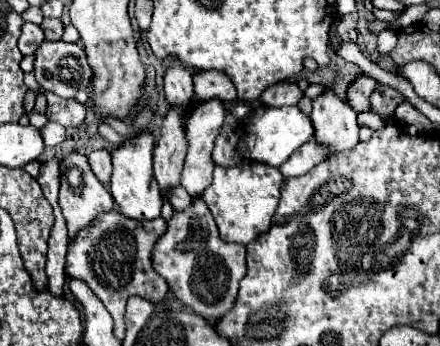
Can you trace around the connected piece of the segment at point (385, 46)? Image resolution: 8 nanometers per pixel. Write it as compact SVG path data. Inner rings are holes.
M383 30L379 34L379 52L381 54L389 54L397 44L397 34L393 30Z

